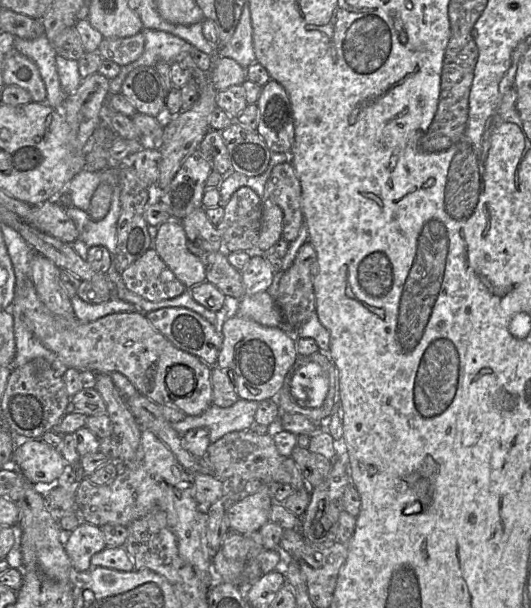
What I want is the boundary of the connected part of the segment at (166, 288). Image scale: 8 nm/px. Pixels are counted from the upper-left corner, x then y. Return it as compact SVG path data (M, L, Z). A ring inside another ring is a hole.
M151 247L121 276L131 292L149 301L172 299L187 289L160 258L156 249Z

